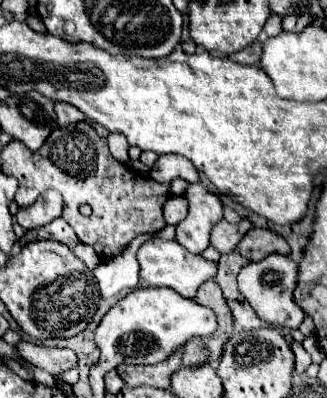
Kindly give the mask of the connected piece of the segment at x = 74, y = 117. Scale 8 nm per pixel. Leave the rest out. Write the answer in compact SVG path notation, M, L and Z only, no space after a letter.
M55 103L55 113L57 113L59 127L77 125L77 123L85 121L83 113L79 113L79 109L75 109L73 105L67 105L67 103Z

